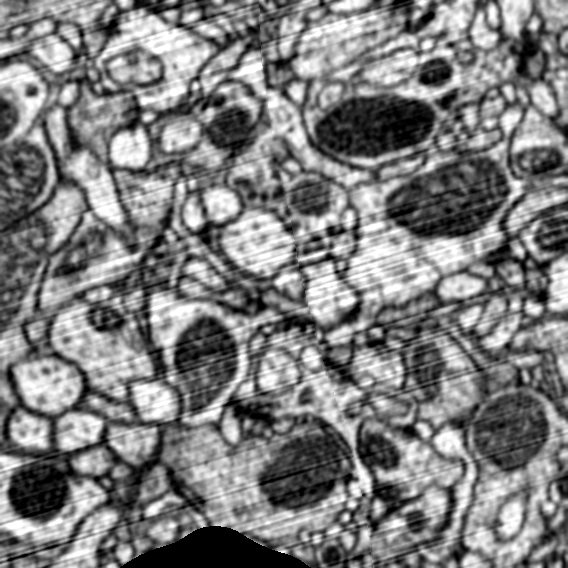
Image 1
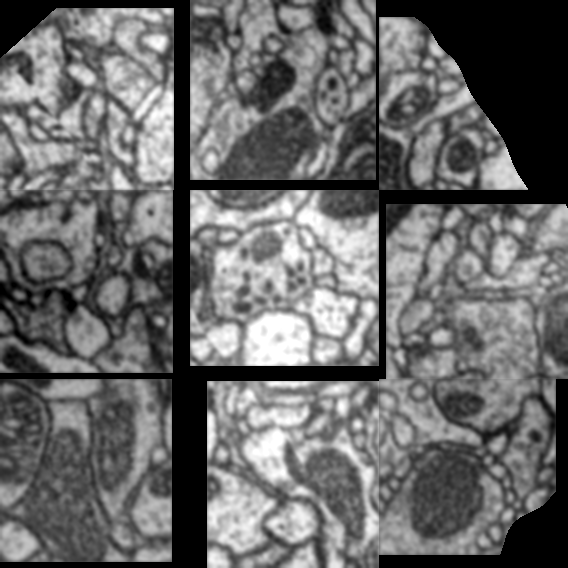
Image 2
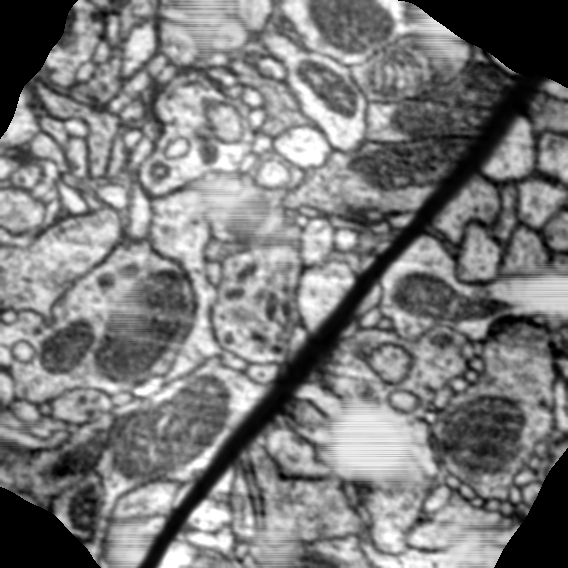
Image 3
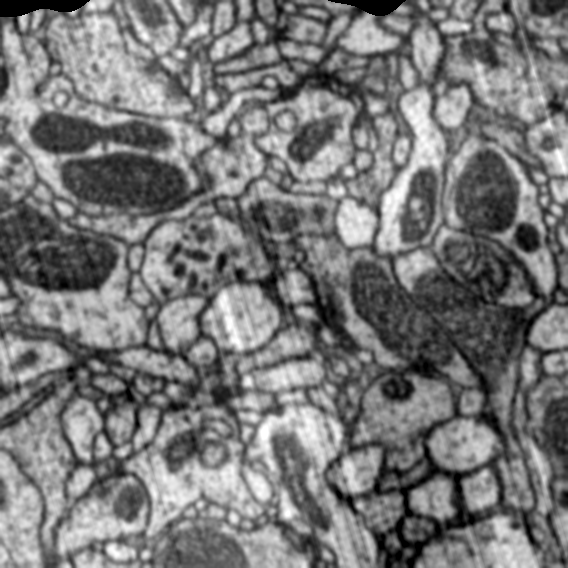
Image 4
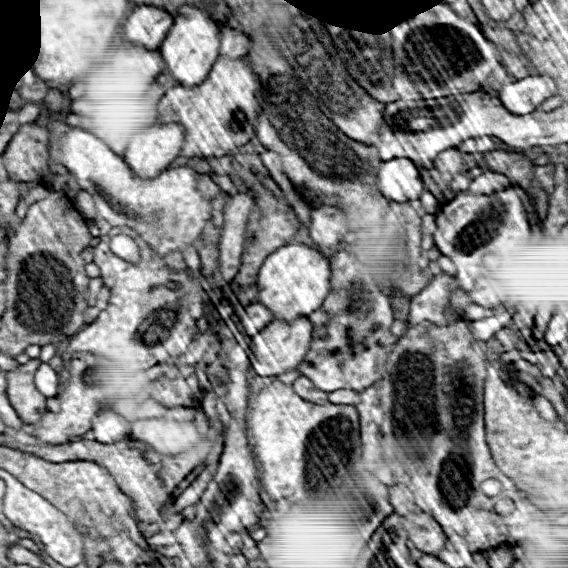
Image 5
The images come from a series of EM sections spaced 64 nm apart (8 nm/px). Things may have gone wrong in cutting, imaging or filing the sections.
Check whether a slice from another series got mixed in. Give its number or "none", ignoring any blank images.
none

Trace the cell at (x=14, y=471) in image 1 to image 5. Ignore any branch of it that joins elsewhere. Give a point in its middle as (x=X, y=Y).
(x=78, y=10)

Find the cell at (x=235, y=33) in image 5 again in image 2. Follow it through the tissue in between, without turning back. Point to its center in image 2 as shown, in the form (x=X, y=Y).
(x=121, y=536)

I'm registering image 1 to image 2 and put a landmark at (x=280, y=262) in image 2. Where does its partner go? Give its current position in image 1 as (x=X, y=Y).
(x=314, y=219)

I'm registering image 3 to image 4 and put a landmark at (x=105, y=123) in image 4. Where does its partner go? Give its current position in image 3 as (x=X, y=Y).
(x=83, y=303)

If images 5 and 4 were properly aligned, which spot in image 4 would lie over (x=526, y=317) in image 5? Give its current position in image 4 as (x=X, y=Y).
(x=233, y=81)

